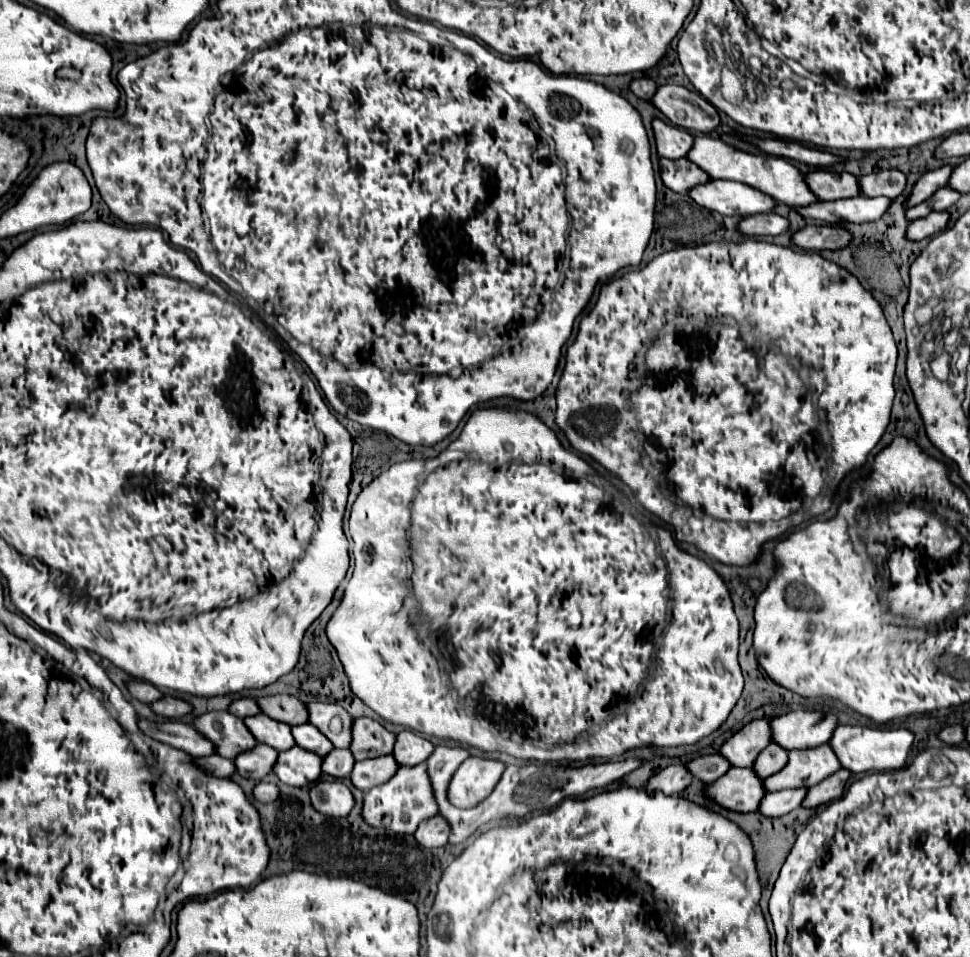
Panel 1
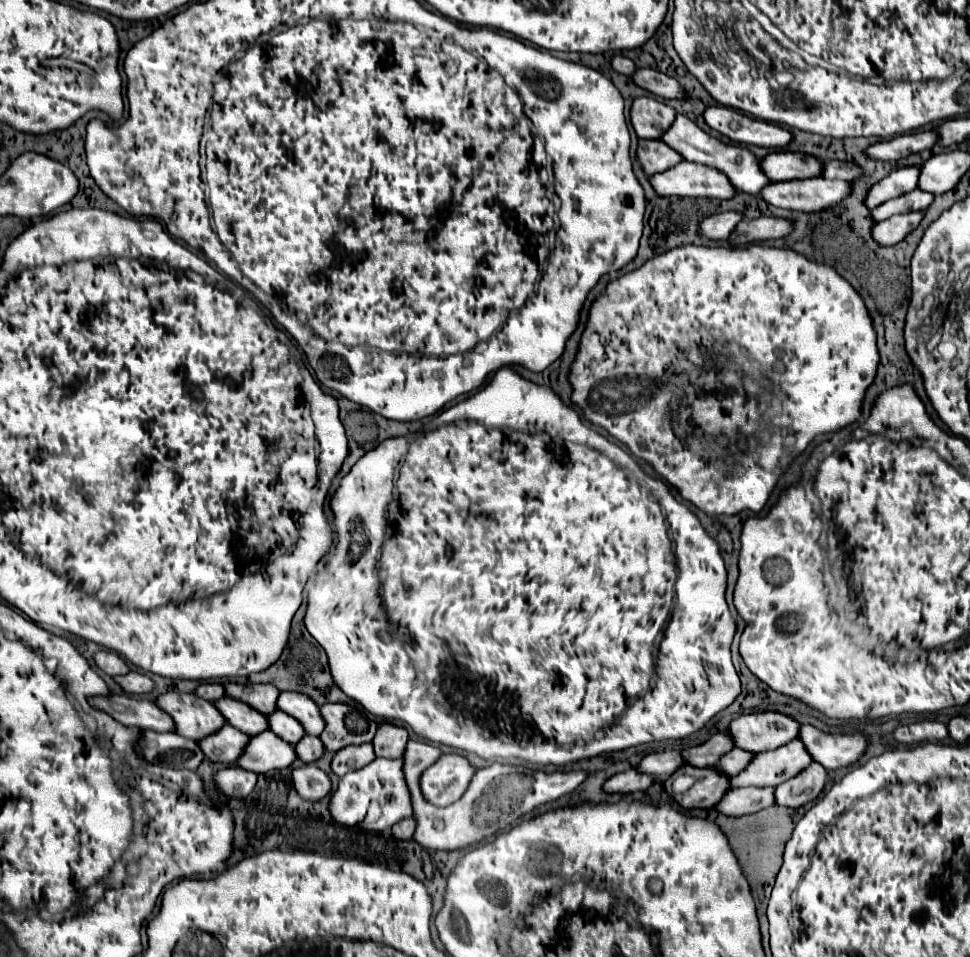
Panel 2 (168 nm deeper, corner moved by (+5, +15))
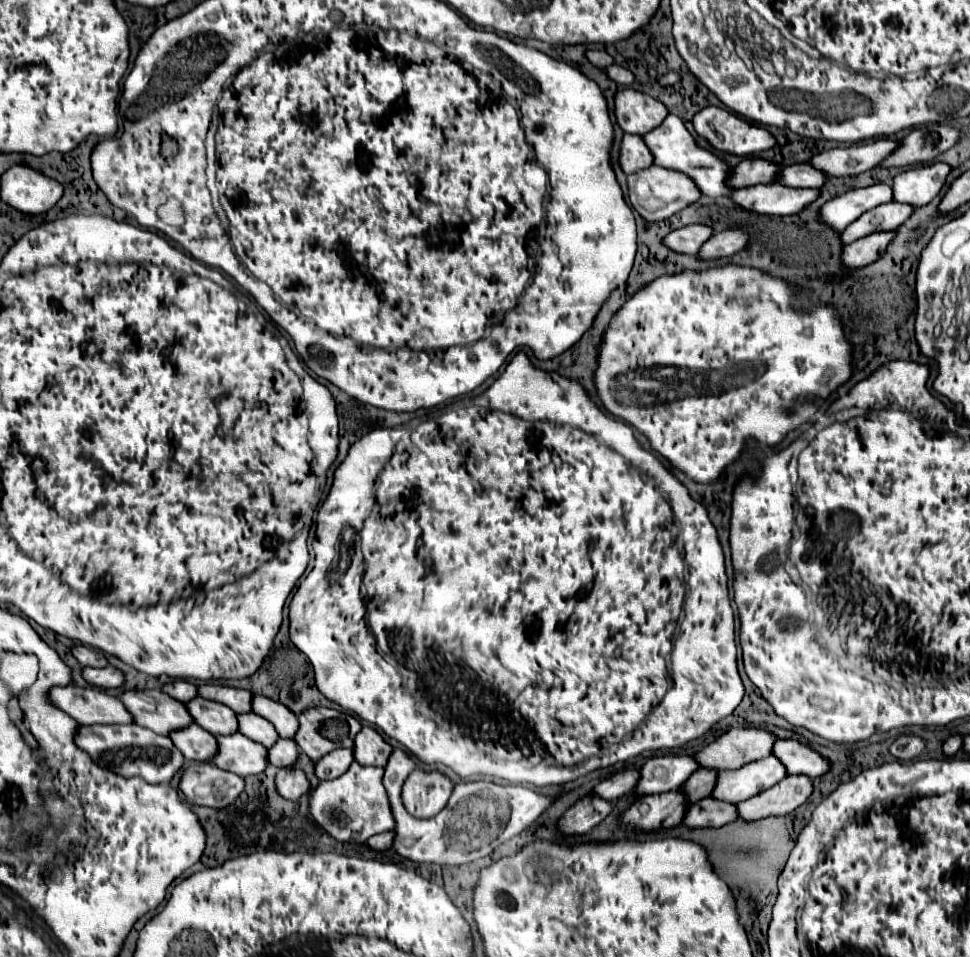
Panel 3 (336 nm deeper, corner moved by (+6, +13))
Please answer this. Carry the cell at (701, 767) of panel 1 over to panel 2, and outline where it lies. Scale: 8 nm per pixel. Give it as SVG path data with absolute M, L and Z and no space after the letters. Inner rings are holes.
M661 750L661 752L653 752L647 754L641 762L639 762L639 770L657 776L661 782L667 780L677 768L681 768L685 762L681 750Z

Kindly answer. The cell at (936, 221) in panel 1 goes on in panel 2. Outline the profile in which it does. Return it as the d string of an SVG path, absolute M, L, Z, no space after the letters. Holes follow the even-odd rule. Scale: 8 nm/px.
M907 212L907 214L897 214L891 216L889 220L877 222L873 226L873 238L883 244L883 246L893 246L897 242L901 242L921 220L923 220L925 212Z

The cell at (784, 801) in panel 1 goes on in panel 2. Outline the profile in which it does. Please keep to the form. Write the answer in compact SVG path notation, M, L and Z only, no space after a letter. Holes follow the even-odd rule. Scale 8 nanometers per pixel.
M773 786L767 788L733 788L725 794L725 798L719 802L717 810L727 816L743 816L759 812L771 804L775 804Z

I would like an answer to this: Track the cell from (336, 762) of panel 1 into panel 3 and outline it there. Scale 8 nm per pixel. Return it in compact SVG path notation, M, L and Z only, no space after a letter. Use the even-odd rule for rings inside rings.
M278 740L276 746L268 748L268 764L276 768L292 766L298 758L298 746L294 740Z

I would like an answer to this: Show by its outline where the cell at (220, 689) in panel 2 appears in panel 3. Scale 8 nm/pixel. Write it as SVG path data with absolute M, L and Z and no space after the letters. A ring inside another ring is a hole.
M174 680L174 682L162 684L160 690L164 690L164 694L168 694L180 702L188 702L188 700L196 698L196 686L190 682L184 682L184 680Z

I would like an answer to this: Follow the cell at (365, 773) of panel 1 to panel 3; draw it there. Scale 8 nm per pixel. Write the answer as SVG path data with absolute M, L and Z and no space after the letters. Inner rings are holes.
M338 748L338 750L328 752L324 758L320 758L314 766L314 772L320 780L332 780L336 776L342 776L352 762L354 762L352 750Z

